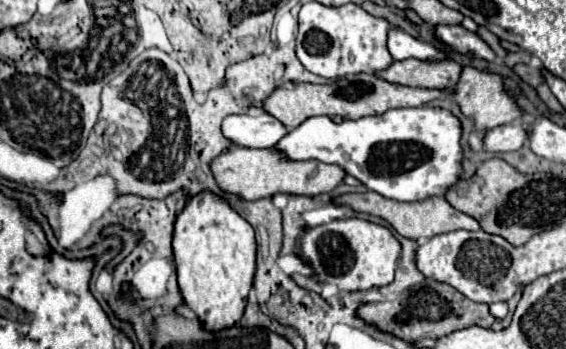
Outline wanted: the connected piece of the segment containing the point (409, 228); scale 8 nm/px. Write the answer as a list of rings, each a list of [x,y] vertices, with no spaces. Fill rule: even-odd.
[[[367,191],[367,193],[349,193],[349,195],[339,195],[337,199],[333,199],[335,205],[347,205],[357,213],[369,213],[375,217],[385,219],[399,235],[407,237],[407,239],[419,239],[419,237],[435,237],[441,233],[449,233],[449,231],[457,231],[457,229],[465,229],[465,231],[477,231],[479,223],[453,209],[443,197],[435,195],[433,199],[423,199],[423,201],[413,201],[413,203],[399,203],[399,201],[391,201],[385,199],[381,195],[377,195],[375,191]]]

